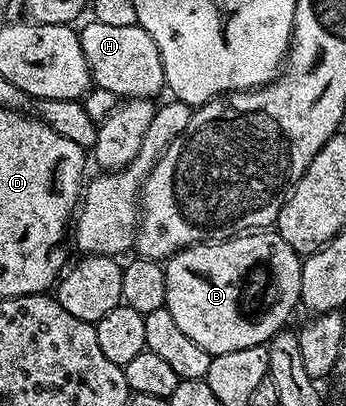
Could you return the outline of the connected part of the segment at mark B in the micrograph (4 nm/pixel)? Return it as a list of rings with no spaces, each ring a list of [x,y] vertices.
[[[268,228],[259,232],[238,234],[235,238],[228,238],[224,242],[199,242],[196,246],[188,246],[167,259],[164,266],[164,275],[166,276],[166,300],[164,304],[168,307],[170,316],[174,316],[178,328],[182,328],[182,332],[186,332],[186,336],[190,336],[190,340],[194,340],[194,344],[206,348],[206,352],[210,352],[213,356],[226,352],[238,352],[238,348],[254,348],[269,343],[272,337],[289,325],[290,322],[288,321],[291,320],[292,313],[298,310],[300,306],[300,289],[302,288],[301,255],[297,254],[294,248],[290,248],[290,244],[286,244],[286,240],[282,240],[279,232],[273,232]]]

